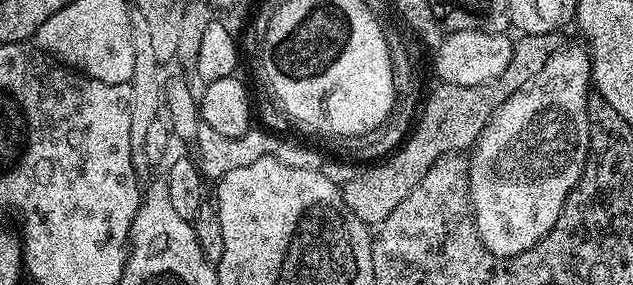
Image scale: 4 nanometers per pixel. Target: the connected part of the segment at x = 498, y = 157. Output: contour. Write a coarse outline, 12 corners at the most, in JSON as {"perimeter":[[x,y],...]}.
{"perimeter":[[558,48],[487,122],[469,202],[496,256],[555,226],[589,153],[593,63]]}

